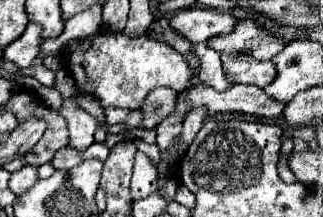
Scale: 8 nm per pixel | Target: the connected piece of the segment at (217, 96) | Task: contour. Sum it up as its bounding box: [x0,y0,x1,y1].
[188,85,288,117]

